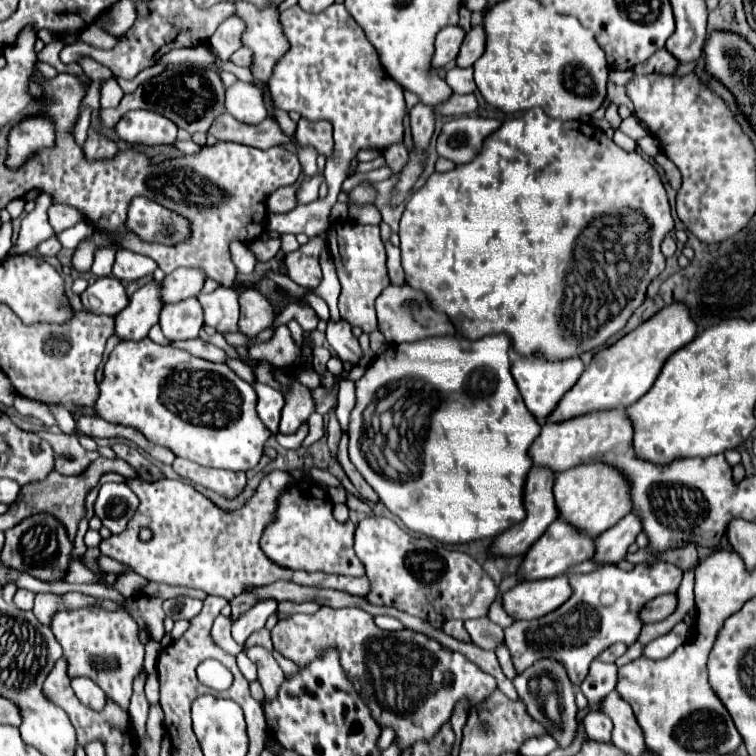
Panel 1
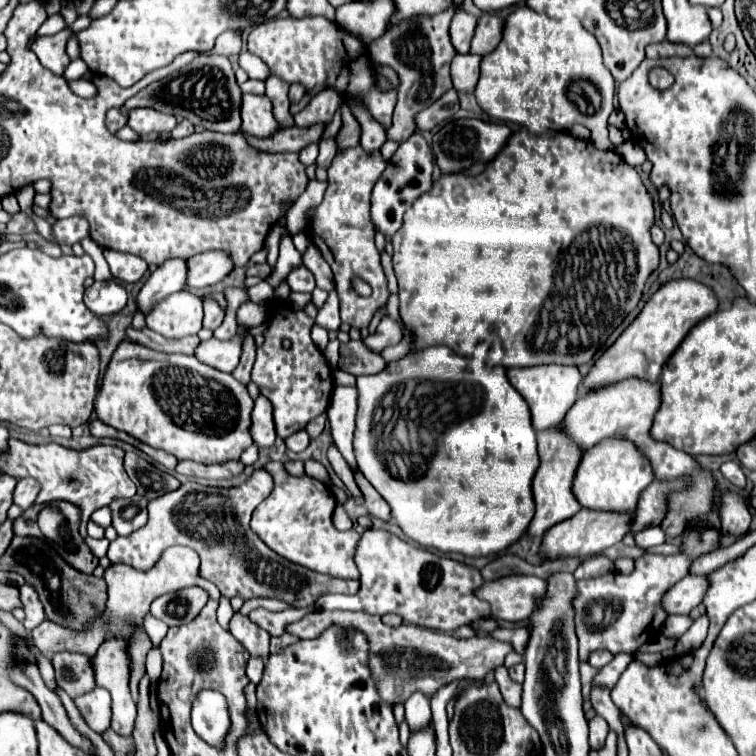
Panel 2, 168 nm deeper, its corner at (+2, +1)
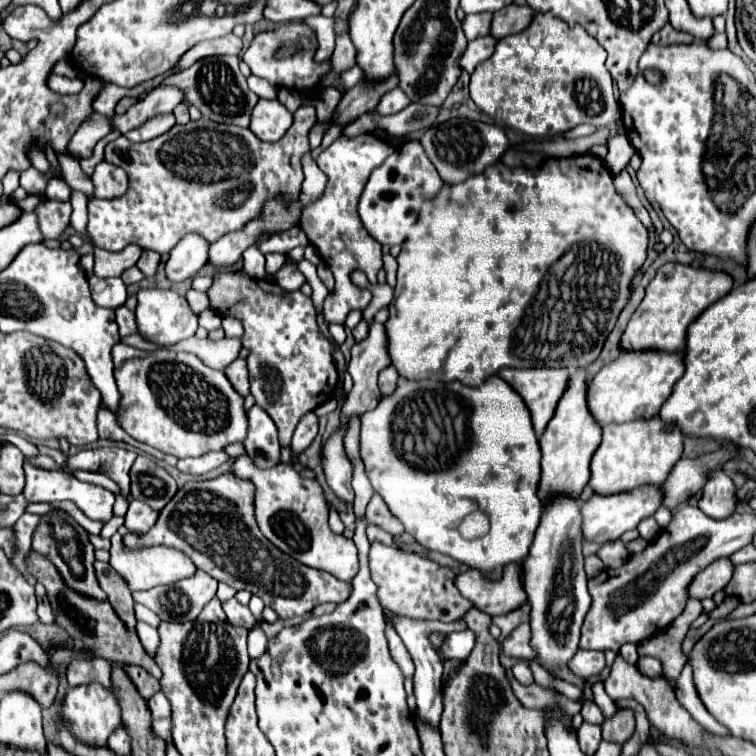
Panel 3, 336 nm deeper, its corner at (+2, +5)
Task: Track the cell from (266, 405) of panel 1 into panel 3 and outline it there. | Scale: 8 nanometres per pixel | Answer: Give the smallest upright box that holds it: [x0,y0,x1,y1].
[242,406,280,470]

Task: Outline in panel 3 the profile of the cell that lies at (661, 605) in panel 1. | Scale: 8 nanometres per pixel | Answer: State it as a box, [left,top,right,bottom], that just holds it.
[690,558,734,598]

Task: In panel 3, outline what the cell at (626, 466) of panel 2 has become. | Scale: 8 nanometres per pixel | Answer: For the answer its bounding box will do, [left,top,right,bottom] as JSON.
[590,414,684,494]

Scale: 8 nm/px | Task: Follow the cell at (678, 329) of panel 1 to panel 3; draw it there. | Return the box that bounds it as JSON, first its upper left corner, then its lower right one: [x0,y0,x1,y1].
[622,262,734,350]

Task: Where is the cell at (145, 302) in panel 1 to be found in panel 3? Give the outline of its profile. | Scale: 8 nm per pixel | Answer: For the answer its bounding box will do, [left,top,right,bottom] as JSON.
[166,234,208,282]

